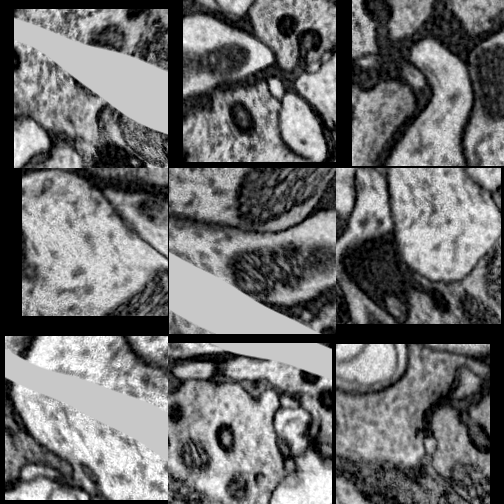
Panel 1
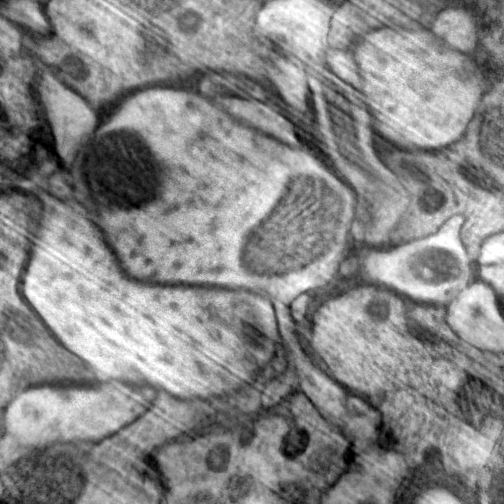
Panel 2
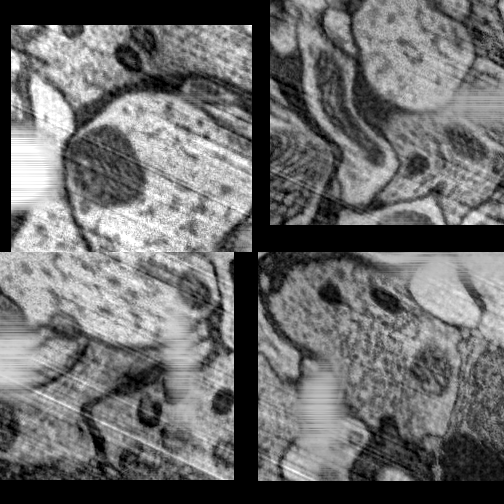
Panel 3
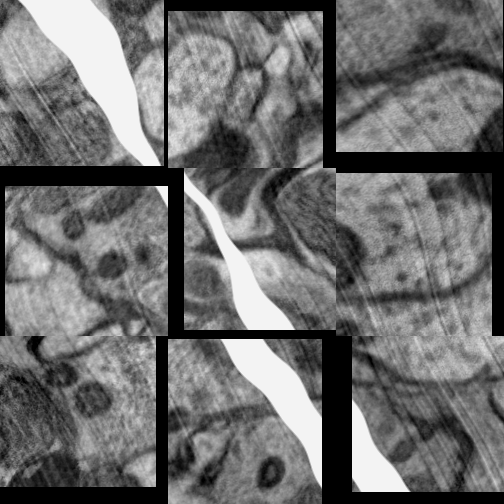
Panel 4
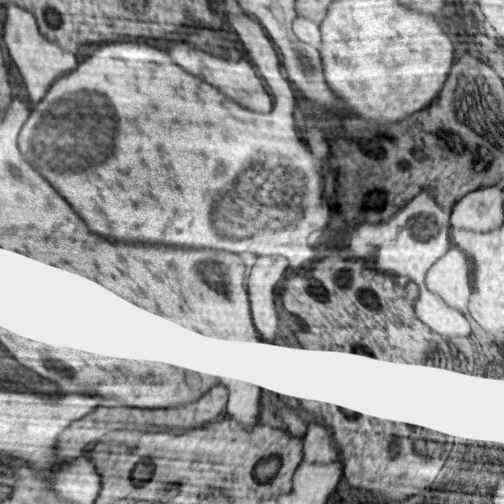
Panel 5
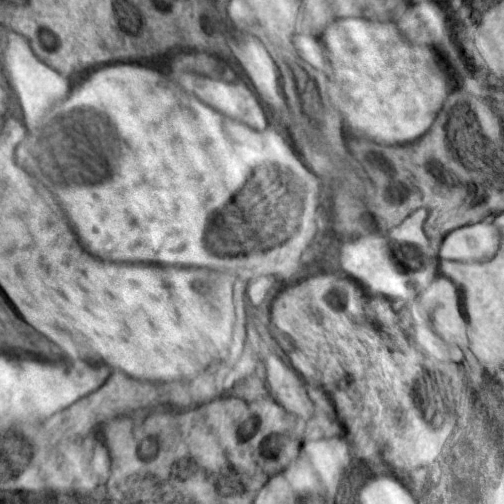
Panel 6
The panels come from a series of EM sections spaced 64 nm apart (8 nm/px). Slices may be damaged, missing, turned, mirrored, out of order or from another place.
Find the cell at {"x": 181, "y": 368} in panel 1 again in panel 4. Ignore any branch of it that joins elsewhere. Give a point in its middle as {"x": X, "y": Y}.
{"x": 359, "y": 370}

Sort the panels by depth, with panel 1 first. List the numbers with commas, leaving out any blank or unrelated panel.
1, 4, 3, 2, 6, 5

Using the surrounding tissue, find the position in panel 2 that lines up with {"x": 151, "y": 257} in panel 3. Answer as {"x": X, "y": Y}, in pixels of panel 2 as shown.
{"x": 211, "y": 303}

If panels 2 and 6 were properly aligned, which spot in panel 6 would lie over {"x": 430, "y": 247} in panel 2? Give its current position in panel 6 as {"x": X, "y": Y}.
{"x": 392, "y": 239}

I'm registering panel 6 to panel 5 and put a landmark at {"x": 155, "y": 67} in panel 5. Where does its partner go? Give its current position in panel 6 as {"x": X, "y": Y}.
{"x": 149, "y": 89}

